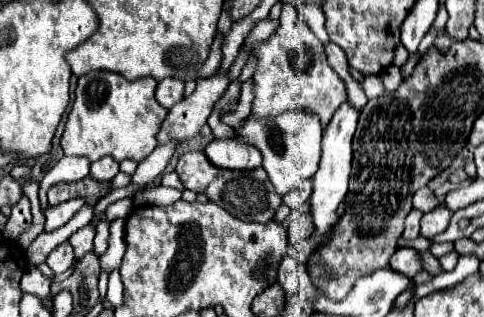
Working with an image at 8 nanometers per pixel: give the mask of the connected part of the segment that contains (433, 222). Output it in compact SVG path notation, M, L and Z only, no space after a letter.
M444 205L436 207L430 213L424 213L420 222L420 235L422 237L434 237L436 233L444 233L448 229L450 217L452 217L452 211L446 209Z

